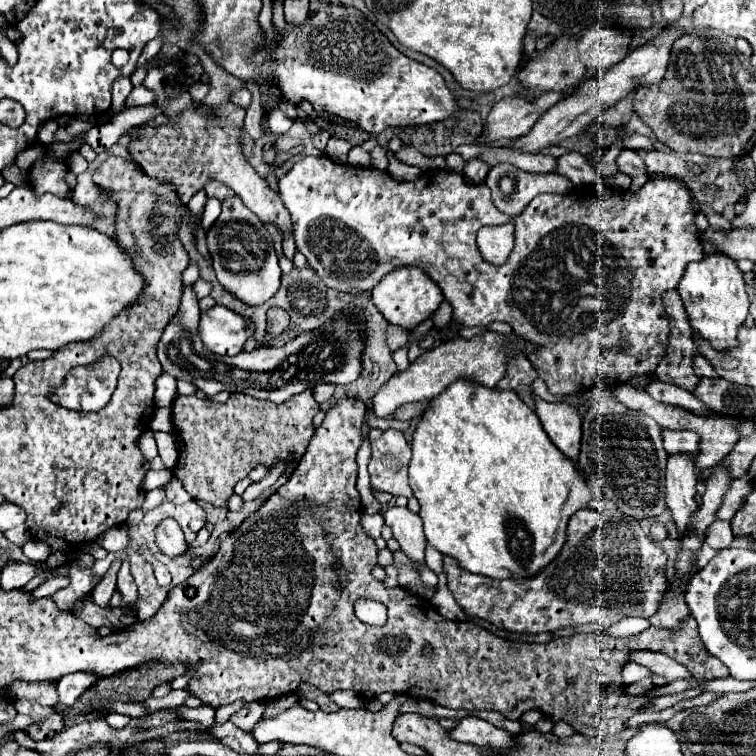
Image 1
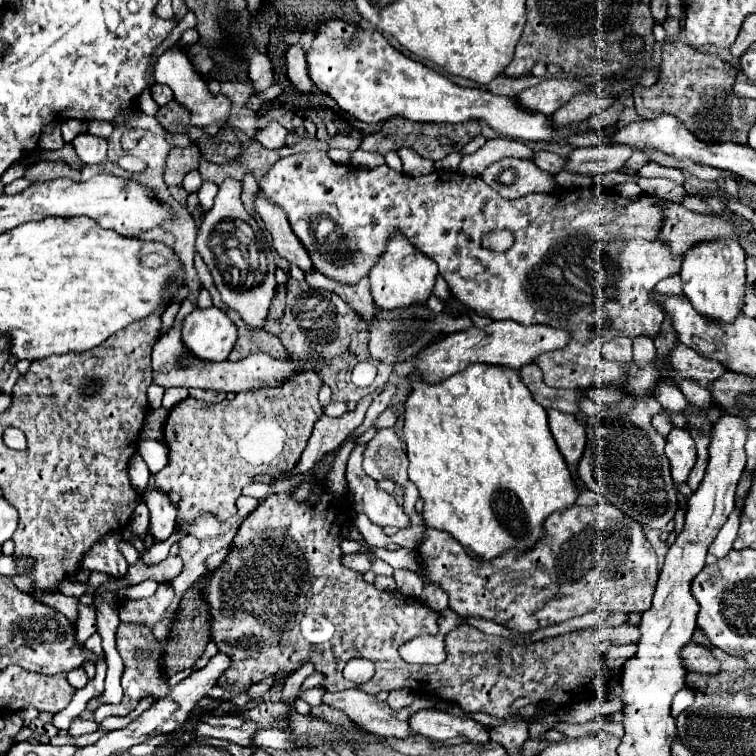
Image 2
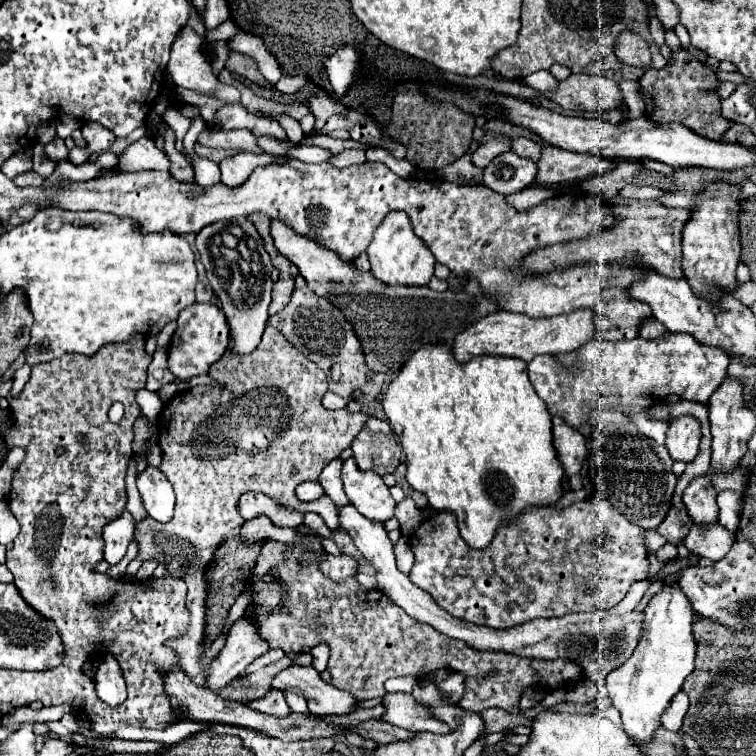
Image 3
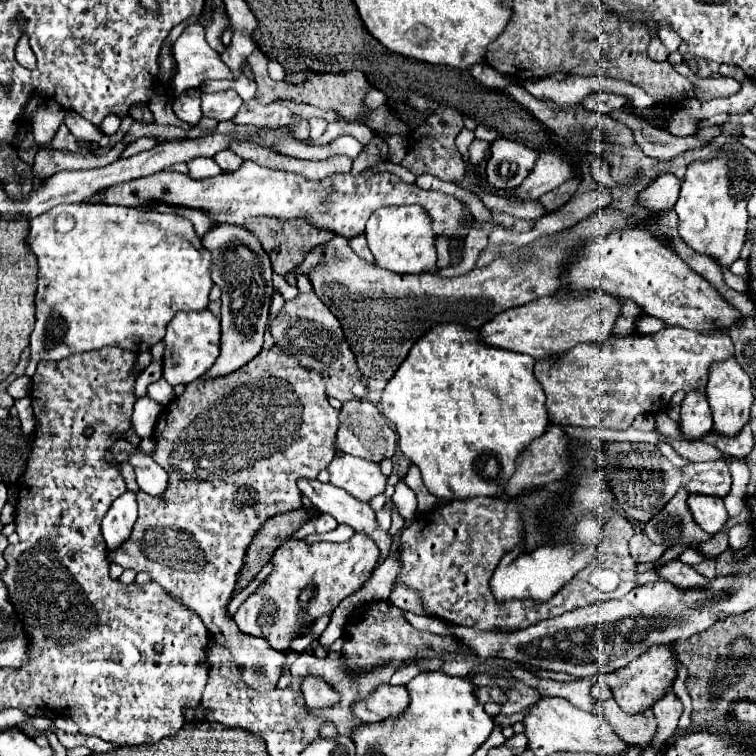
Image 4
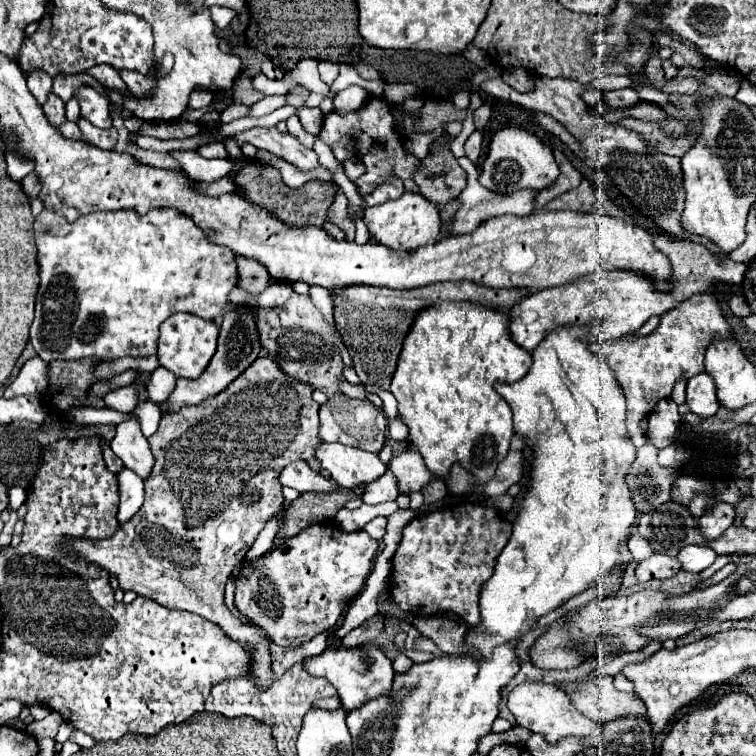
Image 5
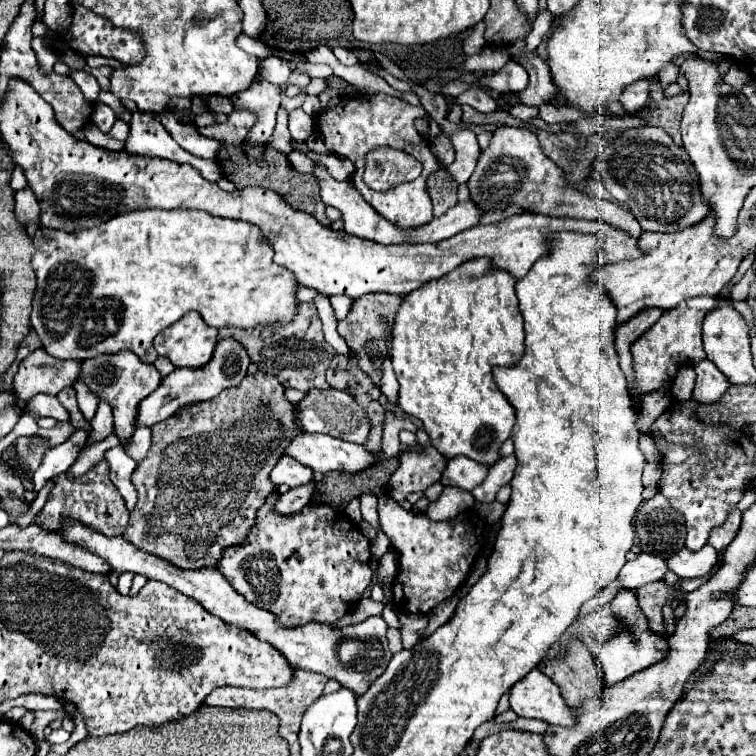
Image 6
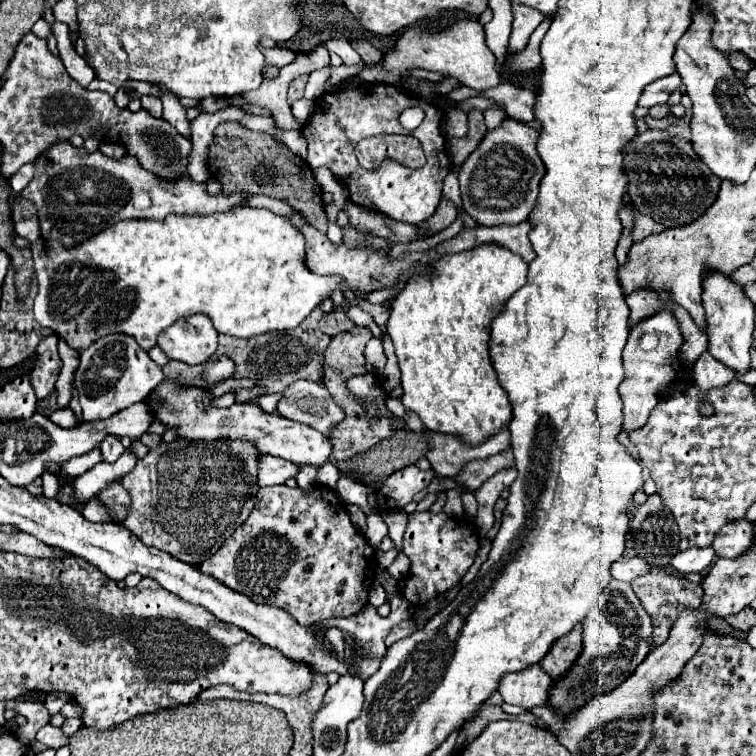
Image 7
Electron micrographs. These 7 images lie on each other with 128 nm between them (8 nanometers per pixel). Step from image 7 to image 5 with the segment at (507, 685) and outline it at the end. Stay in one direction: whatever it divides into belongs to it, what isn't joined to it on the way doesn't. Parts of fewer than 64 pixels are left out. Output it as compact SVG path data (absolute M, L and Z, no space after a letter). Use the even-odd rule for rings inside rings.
M522 682L522 684L518 684L508 694L508 708L520 726L524 726L530 732L542 734L548 740L548 744L556 744L568 736L578 736L578 738L594 736L598 740L604 738L602 726L592 722L584 714L580 714L574 708L574 704L570 702L570 696L552 684L544 684L544 682Z

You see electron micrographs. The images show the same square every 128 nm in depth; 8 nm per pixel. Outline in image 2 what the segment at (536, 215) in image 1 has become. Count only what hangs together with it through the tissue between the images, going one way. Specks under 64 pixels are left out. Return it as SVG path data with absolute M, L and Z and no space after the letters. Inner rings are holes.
M324 150L300 152L278 160L260 180L260 190L270 202L286 212L290 226L310 254L314 268L336 284L358 284L360 278L368 276L376 260L384 254L392 234L400 232L414 248L438 264L454 298L466 308L476 310L478 316L568 330L572 340L562 350L536 358L536 364L544 372L544 382L552 388L590 388L590 378L582 372L580 362L582 356L596 356L606 338L636 338L642 334L656 338L664 312L660 312L660 304L652 300L652 290L660 280L678 274L684 260L658 238L660 228L664 226L664 206L658 196L650 194L628 200L612 190L602 196L588 188L584 192L568 190L568 194L528 194L518 200L504 200L496 190L488 188L480 176L472 178L460 172L452 172L452 176L444 172L408 176L390 170L386 164L372 170L356 168L332 162ZM502 228L514 234L514 246L504 254L484 250L480 238L490 230Z

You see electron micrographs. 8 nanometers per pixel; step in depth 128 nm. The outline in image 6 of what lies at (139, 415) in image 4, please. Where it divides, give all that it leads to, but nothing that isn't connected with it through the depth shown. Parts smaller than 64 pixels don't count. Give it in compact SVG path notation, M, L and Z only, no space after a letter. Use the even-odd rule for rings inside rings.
M140 426L140 428L136 430L136 434L134 434L132 442L126 446L126 452L128 452L136 462L140 462L140 460L146 456L148 448L150 448L150 438L152 438L150 428Z

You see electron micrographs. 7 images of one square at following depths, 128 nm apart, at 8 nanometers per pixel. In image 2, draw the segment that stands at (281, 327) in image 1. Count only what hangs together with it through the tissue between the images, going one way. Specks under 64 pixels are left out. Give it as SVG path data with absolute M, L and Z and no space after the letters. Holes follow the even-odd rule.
M276 290L276 296L274 296L272 304L270 304L268 318L278 320L278 318L284 314L284 300L286 300L286 290Z

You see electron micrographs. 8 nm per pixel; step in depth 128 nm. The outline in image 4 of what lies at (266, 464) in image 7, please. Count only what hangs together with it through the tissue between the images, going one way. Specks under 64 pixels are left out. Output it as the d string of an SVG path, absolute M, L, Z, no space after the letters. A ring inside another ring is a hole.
M300 479L297 484L301 493L318 508L318 512L330 514L338 524L346 524L354 532L366 534L378 546L380 558L388 556L392 536L376 524L376 514L368 504L348 496L348 492L344 492L342 488L322 484L317 479Z

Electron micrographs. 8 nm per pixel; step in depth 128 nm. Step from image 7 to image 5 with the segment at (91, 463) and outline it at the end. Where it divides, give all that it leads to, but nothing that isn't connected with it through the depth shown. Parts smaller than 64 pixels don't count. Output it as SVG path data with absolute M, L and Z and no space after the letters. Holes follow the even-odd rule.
M124 386L124 388L118 388L110 394L104 396L108 408L112 410L118 410L118 412L132 412L132 408L136 408L136 386Z

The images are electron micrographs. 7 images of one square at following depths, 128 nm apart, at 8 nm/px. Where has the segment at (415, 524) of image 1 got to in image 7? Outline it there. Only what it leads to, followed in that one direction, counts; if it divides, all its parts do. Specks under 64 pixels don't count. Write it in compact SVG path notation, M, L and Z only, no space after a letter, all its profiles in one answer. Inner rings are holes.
M164 380L148 398L148 406L156 414L156 420L164 422L166 428L176 428L182 438L188 440L250 440L264 454L280 456L294 464L310 464L322 466L330 460L332 442L326 434L308 428L306 424L298 424L286 420L278 414L264 412L258 404L232 404L230 408L210 408L214 398L198 386L182 386L178 380Z

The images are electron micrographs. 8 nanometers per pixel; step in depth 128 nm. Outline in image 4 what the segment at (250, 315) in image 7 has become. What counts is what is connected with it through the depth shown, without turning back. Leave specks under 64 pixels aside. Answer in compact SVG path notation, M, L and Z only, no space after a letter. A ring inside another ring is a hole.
M84 202L60 204L32 220L26 244L38 264L36 324L26 376L34 374L40 360L62 360L70 354L104 346L120 346L140 354L164 338L166 326L176 312L200 312L208 308L208 292L212 288L208 268L212 254L202 246L192 222L182 216L140 212L124 206L90 206ZM62 212L74 218L74 226L68 232L54 230L54 218Z

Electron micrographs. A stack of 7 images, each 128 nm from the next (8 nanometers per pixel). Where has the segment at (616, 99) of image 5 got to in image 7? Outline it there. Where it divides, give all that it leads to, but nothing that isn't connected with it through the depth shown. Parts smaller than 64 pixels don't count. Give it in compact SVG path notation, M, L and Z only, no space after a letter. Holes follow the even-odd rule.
M674 72L666 78L660 78L660 80L654 80L652 84L648 84L648 88L644 88L644 94L640 96L640 106L644 108L652 108L654 104L664 104L668 102L670 98L670 92L674 88L680 86L680 76Z

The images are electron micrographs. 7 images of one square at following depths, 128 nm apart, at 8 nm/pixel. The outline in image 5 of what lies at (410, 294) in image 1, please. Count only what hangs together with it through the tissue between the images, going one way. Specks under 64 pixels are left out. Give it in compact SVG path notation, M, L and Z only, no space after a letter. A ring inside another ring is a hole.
M406 192L398 200L388 200L380 206L366 208L364 222L376 244L382 244L392 250L404 250L404 252L416 250L426 244L436 244L438 234L440 234L440 216L438 216L436 206L430 200L426 200L424 196L410 194L410 192Z

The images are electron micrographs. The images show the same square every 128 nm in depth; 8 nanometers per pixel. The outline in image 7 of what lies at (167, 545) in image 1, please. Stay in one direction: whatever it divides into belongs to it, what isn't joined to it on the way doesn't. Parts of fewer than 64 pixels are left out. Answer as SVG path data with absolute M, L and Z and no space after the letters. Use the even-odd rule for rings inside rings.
M114 334L98 340L90 348L80 352L80 366L76 370L76 390L84 410L84 420L104 420L140 400L144 400L152 388L164 380L162 368L150 360L134 338L124 334Z

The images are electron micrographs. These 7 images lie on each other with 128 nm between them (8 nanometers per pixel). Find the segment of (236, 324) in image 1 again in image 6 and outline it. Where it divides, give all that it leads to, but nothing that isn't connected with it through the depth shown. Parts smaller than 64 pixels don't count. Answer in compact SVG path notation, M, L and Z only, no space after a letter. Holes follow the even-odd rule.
M188 312L156 336L154 348L176 368L202 368L210 362L216 340L218 330L208 326L198 312Z

